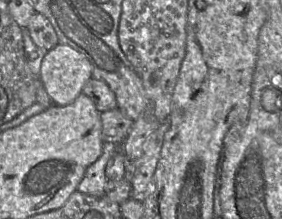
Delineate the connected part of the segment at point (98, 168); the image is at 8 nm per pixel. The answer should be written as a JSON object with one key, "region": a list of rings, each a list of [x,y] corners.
{"region":[[[104,141],[100,157],[87,168],[77,190],[95,197],[105,195],[105,187],[108,182],[106,166],[118,148],[117,144]]]}

